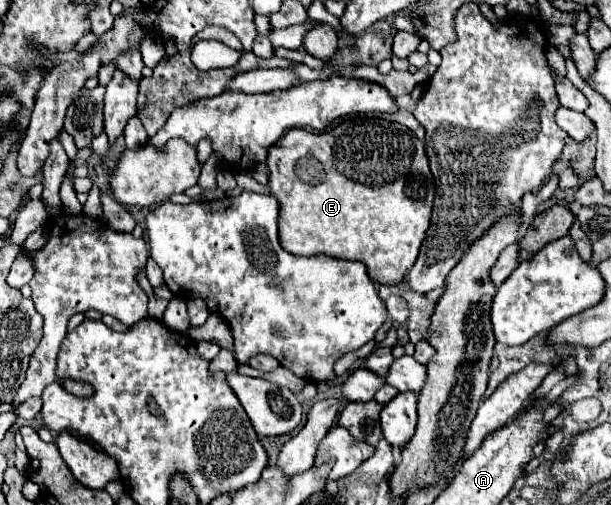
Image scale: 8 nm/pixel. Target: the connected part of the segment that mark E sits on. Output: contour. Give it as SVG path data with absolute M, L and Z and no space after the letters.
M371 116L345 120L331 132L321 134L299 128L289 130L269 148L267 170L269 192L281 204L279 240L287 252L297 256L325 254L339 260L363 262L373 282L389 286L397 286L409 274L429 228L435 194L435 182L429 170L425 148L411 130L401 124Z

